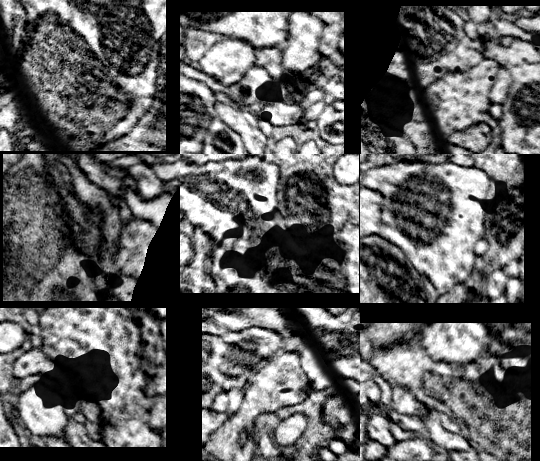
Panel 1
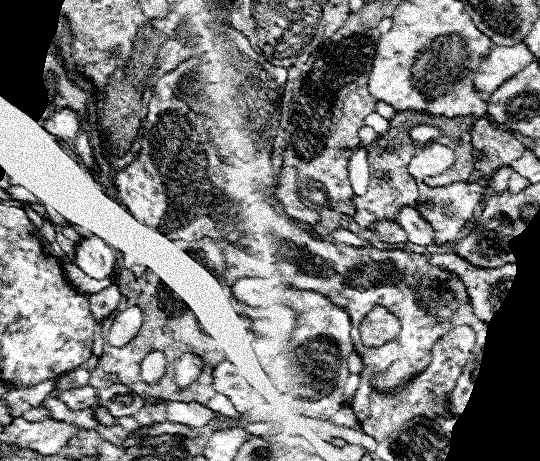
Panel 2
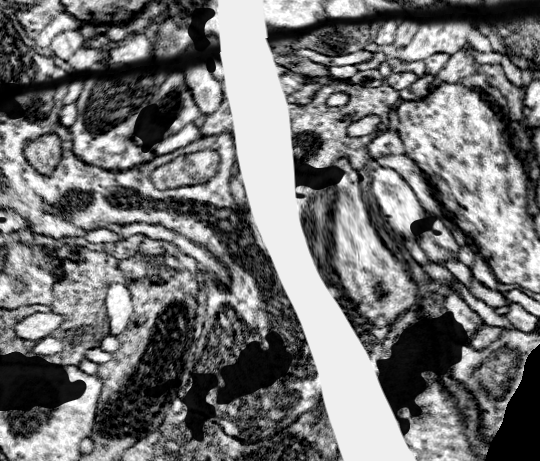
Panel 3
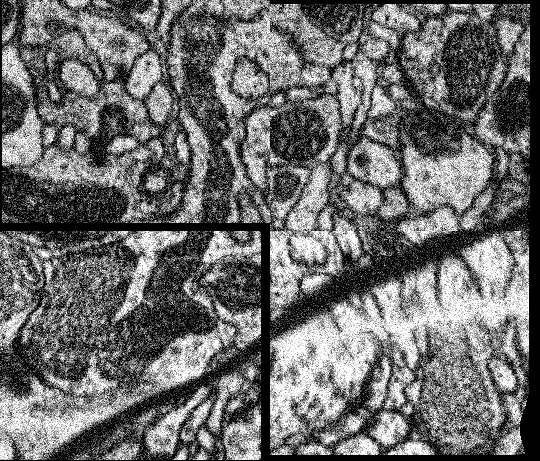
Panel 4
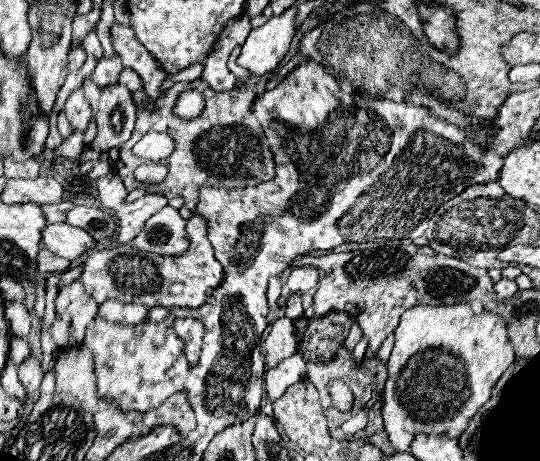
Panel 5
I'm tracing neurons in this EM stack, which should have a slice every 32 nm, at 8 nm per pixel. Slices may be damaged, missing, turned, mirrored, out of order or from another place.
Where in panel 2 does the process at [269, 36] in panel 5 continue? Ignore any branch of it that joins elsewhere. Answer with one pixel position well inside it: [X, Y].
[92, 257]

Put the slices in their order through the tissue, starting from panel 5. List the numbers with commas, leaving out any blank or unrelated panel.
5, 1, 4, 2, 3

